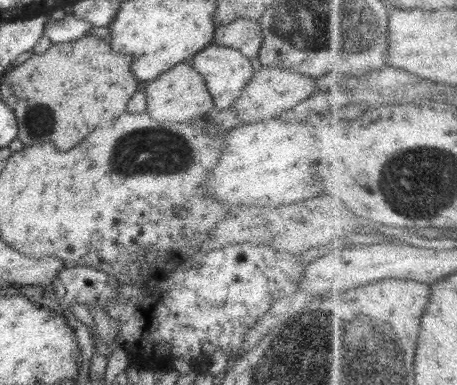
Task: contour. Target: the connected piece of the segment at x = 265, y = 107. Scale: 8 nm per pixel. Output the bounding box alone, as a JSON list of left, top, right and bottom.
[234,66,317,124]

